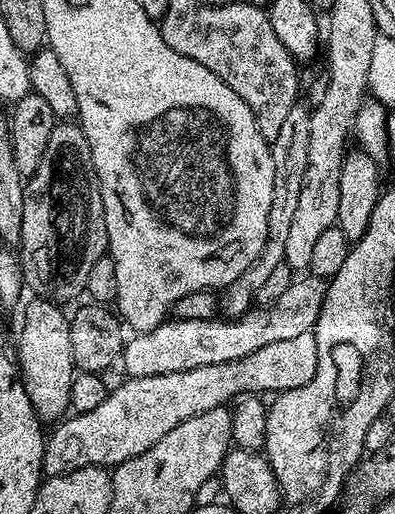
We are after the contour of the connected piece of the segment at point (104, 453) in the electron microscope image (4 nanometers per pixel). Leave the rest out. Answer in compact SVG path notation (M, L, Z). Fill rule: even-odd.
M311 332L270 343L254 351L254 355L230 363L214 363L210 367L194 367L194 371L174 371L170 375L128 377L117 389L115 386L94 411L69 416L53 428L57 428L53 433L47 434L44 473L57 477L87 465L121 465L126 459L134 459L134 455L142 455L142 451L158 443L166 431L174 431L178 423L202 415L202 411L227 406L241 395L275 395L306 387L306 383L314 379L317 367L316 334Z

